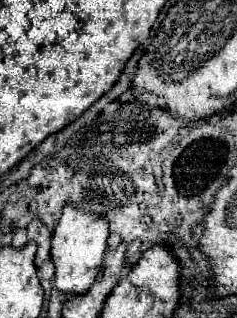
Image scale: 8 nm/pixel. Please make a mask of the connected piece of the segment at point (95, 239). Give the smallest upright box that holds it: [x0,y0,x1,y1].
[50,207,110,295]

